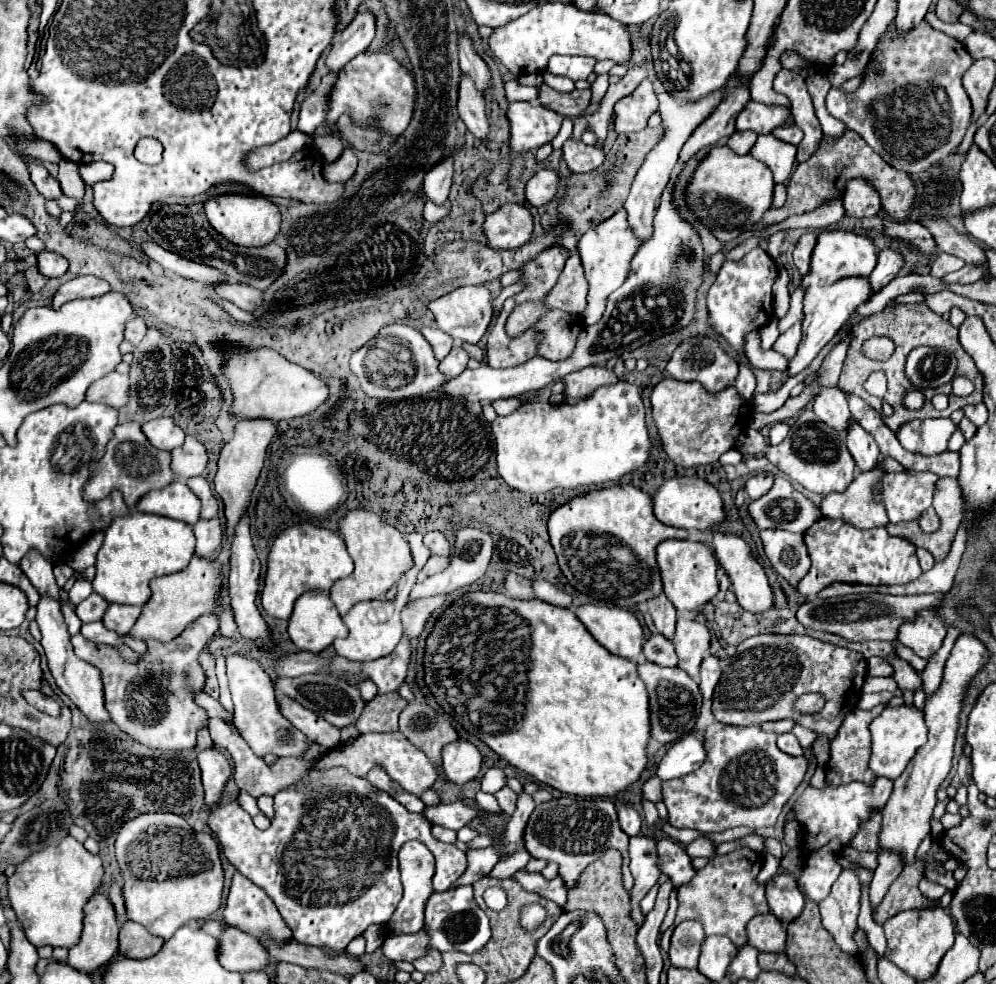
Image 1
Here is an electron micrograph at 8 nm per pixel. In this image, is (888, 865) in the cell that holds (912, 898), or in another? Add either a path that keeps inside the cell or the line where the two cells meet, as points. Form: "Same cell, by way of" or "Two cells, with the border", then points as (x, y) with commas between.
Two cells, with the border (874, 911), (876, 911), (879, 904), (882, 904), (883, 898), (889, 891), (891, 884), (905, 871)

